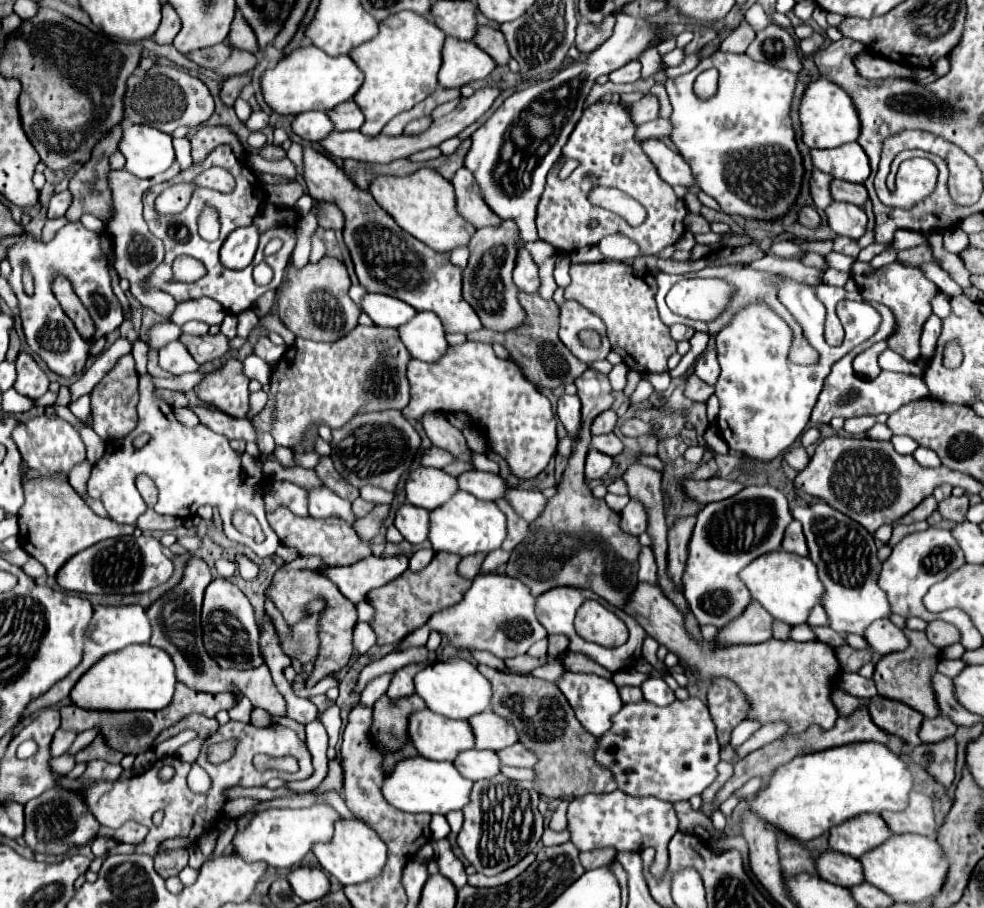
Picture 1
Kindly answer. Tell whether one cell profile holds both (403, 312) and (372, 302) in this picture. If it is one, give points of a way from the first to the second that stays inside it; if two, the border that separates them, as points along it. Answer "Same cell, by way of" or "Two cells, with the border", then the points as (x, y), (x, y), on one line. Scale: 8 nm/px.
Same cell, by way of (389, 311)

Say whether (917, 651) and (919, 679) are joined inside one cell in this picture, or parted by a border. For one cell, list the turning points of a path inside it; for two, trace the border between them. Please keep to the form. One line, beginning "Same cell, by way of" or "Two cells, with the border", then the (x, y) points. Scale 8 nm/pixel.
Same cell, by way of (923, 665)

